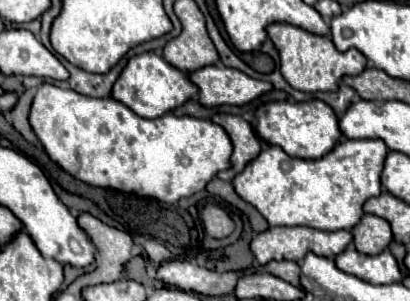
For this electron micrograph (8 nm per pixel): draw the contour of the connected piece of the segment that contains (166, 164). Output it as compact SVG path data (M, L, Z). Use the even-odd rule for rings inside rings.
M44 83L34 97L30 125L42 141L50 159L76 179L94 187L110 187L126 193L154 197L164 203L176 203L206 189L206 185L212 181L212 177L216 177L218 171L232 167L232 141L224 127L210 119L196 119L188 115L176 117L174 113L164 113L156 119L144 119L112 97L96 99L80 95L72 89L60 89L50 83Z

